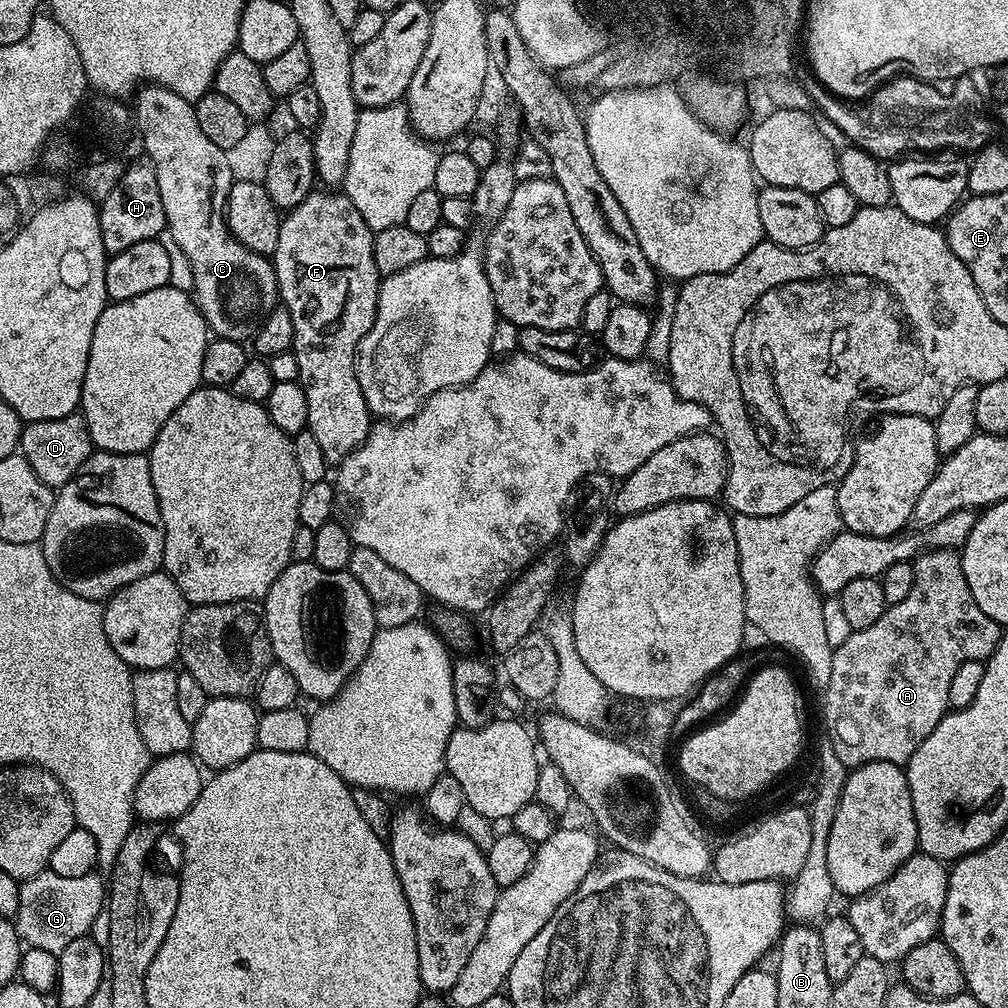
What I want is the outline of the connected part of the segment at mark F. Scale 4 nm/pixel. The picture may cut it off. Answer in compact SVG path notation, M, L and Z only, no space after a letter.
M314 190L281 219L278 246L270 257L283 307L288 308L290 318L294 318L294 342L290 350L298 358L298 383L306 394L306 430L314 434L318 446L322 446L322 454L326 454L332 466L339 466L352 451L359 448L368 431L374 427L374 417L368 411L366 398L362 398L362 386L358 386L356 377L356 351L362 338L366 338L374 326L382 279L374 262L373 235L370 226L362 222L362 214L354 210L354 202L350 202L348 196L336 190Z

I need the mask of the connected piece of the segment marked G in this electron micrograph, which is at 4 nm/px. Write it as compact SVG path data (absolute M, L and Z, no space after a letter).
M45 870L20 884L14 923L27 947L59 954L74 938L89 935L93 931L92 923L99 916L101 919L105 908L106 884L101 877L99 880L96 874L89 874L82 878L62 878L62 874Z

